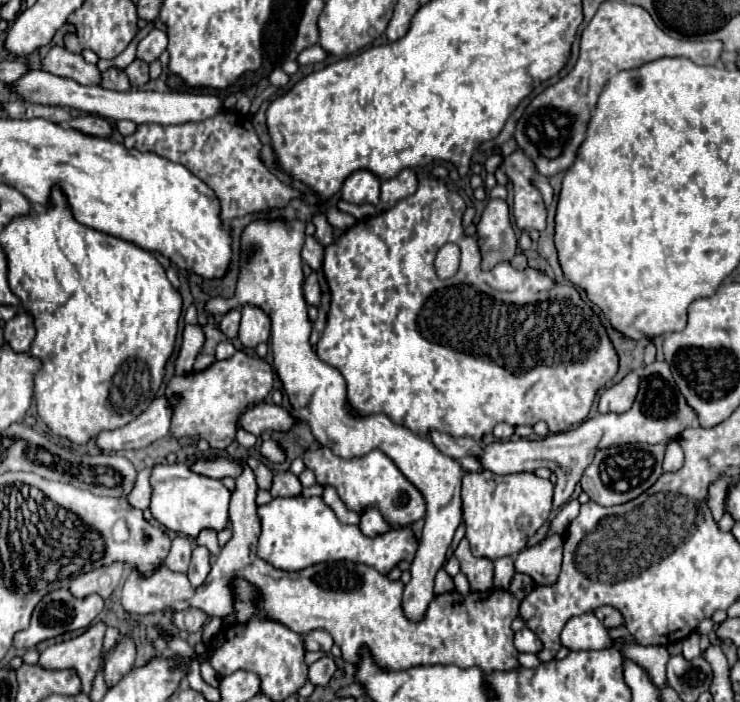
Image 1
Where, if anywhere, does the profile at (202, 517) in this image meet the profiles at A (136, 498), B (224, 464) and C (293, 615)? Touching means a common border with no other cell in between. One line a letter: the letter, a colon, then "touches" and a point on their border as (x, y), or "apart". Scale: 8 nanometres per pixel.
A: touches (150, 487)
B: touches (201, 473)
C: touches (228, 508)

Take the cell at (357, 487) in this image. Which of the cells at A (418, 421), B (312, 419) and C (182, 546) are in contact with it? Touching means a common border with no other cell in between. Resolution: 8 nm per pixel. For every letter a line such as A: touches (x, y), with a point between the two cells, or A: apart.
A: apart
B: touches (390, 459)
C: apart

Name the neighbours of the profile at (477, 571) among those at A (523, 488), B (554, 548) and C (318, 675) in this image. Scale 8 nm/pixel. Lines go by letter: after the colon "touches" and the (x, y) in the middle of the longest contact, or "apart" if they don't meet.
A: touches (474, 554)
B: apart
C: apart

